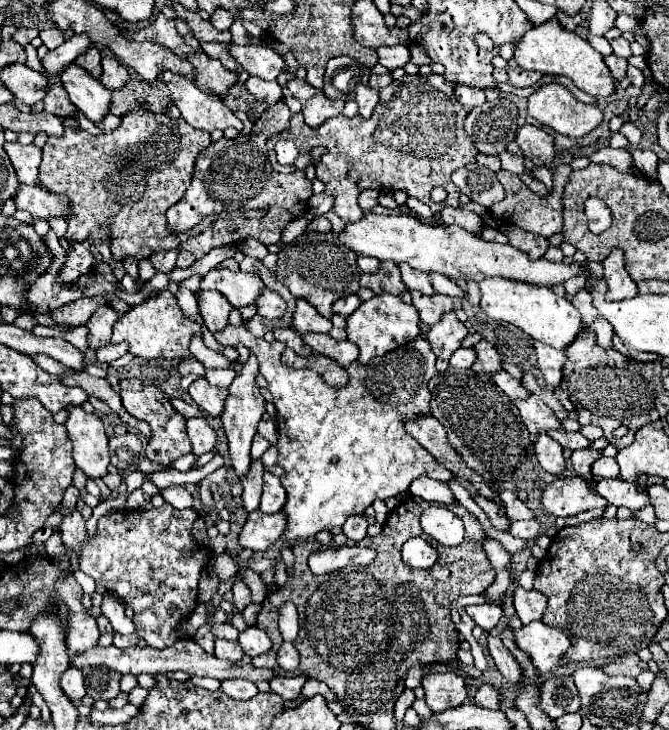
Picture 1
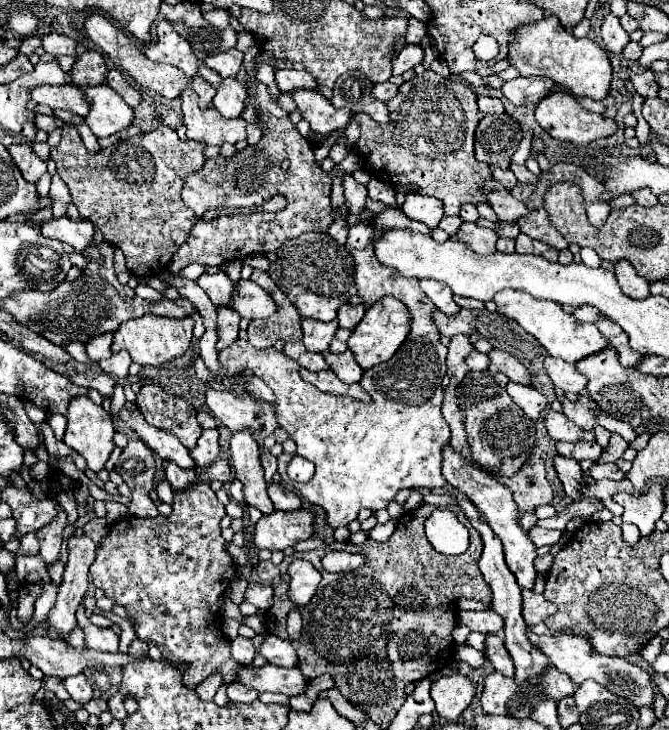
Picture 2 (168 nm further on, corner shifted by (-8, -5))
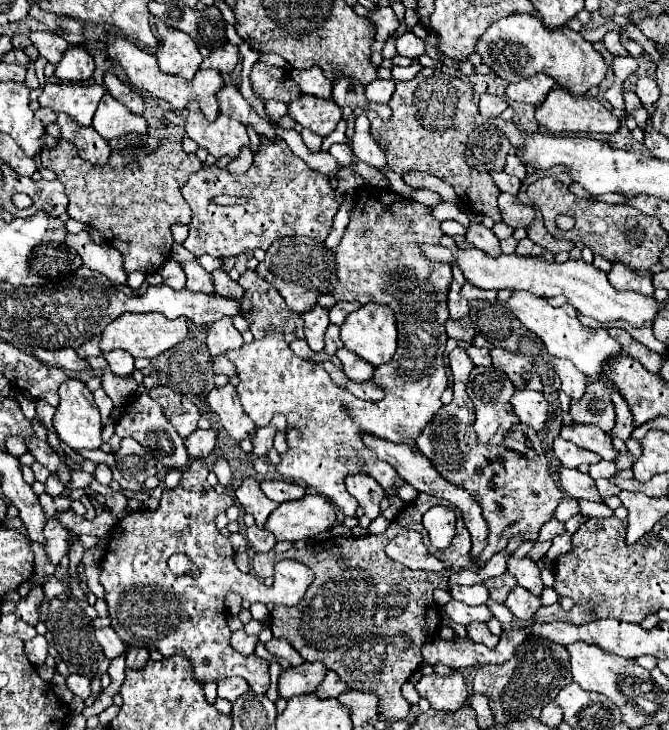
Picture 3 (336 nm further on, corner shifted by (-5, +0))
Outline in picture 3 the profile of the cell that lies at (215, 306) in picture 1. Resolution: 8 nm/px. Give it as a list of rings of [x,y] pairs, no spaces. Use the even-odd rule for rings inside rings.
[[[221,318],[221,322],[215,322],[213,326],[207,328],[207,348],[213,358],[229,350],[237,350],[241,346],[243,346],[241,332],[233,326],[229,318]]]

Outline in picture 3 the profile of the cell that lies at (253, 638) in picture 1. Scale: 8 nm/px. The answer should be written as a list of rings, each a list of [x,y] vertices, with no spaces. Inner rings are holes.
[[[271,638],[265,648],[273,654],[273,656],[279,656],[279,658],[285,658],[291,666],[299,666],[303,664],[305,660],[299,656],[299,652],[285,640],[285,638]]]

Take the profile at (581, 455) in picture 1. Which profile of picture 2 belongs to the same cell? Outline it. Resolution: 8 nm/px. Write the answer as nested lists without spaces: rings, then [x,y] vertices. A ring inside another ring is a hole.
[[[612,435],[608,447],[602,451],[600,463],[604,463],[604,461],[618,461],[622,457],[622,453],[626,451],[626,447],[628,447],[628,443],[620,435]]]

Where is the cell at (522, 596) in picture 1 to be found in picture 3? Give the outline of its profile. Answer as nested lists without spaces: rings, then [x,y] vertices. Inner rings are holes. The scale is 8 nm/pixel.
[[[515,586],[509,592],[509,596],[505,600],[505,606],[513,612],[513,616],[517,620],[531,620],[541,606],[541,598],[529,594],[523,586]]]

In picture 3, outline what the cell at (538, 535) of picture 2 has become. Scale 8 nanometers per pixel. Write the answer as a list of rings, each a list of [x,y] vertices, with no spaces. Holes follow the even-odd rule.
[[[551,518],[547,524],[543,524],[543,528],[539,532],[539,540],[553,540],[555,536],[559,536],[563,532],[565,532],[565,524],[561,524],[559,520]]]

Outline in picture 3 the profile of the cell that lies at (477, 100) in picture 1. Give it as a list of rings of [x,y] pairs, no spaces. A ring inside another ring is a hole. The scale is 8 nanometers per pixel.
[[[483,94],[483,96],[481,96],[479,112],[481,112],[481,116],[483,116],[485,120],[499,116],[505,108],[507,108],[505,98],[499,98],[499,96],[493,96],[493,94]]]

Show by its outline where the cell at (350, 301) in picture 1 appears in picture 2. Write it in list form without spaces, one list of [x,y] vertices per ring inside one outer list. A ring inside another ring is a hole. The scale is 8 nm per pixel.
[[[346,303],[344,307],[340,307],[338,311],[338,325],[340,327],[346,327],[346,329],[354,329],[362,317],[366,313],[366,307],[364,305],[352,305],[352,303]]]

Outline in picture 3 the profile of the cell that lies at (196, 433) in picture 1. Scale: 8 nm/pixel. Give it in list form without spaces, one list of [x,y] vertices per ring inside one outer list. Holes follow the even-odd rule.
[[[195,430],[185,438],[185,448],[191,458],[207,458],[215,448],[215,432],[209,430]]]

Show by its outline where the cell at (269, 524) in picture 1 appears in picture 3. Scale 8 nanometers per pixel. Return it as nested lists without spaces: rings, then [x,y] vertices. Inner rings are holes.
[[[307,494],[299,500],[291,500],[291,502],[283,502],[279,504],[279,508],[269,516],[267,524],[265,524],[265,530],[273,532],[277,540],[291,540],[291,542],[297,542],[297,540],[303,540],[303,538],[313,538],[321,532],[327,532],[333,524],[335,524],[335,506],[325,498],[325,496],[319,496],[319,494]]]

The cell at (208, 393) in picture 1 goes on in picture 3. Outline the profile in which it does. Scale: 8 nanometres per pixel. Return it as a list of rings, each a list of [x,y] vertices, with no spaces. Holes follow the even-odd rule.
[[[227,384],[223,388],[213,388],[209,392],[207,400],[209,400],[211,410],[219,416],[221,426],[227,430],[227,434],[235,442],[241,442],[241,440],[251,438],[255,434],[255,424],[245,414],[245,410],[243,410],[243,406],[241,406],[241,402],[237,398],[235,386]]]

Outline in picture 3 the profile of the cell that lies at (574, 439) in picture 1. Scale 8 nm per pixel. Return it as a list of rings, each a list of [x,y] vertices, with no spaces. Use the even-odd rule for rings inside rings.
[[[557,438],[553,442],[553,452],[565,468],[579,468],[583,464],[591,466],[591,464],[597,464],[601,460],[597,454],[593,454],[589,450],[583,450],[579,446],[573,446],[573,442],[567,442],[563,438]]]

